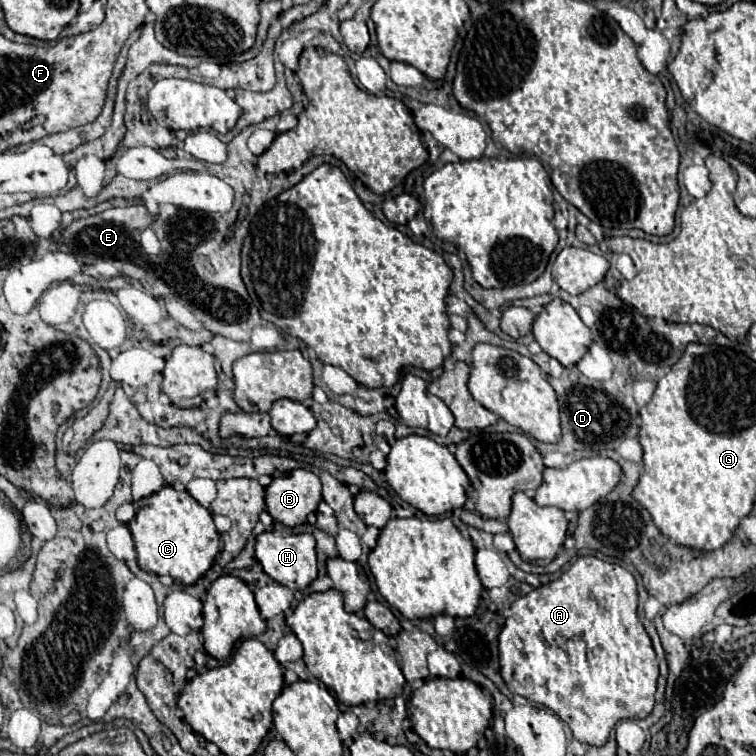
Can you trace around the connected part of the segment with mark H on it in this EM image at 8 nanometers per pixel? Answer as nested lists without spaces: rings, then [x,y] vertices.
[[[263,532],[255,542],[255,556],[263,570],[279,584],[291,590],[303,590],[317,578],[317,556],[315,556],[315,538],[311,534],[289,534],[281,536],[275,532]]]

